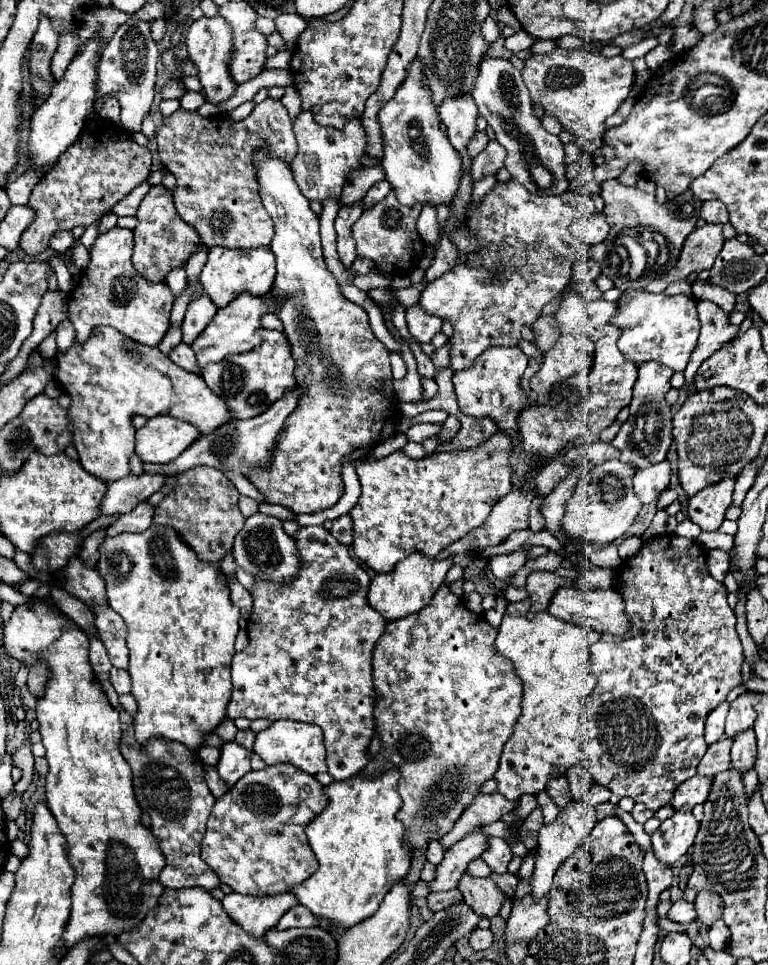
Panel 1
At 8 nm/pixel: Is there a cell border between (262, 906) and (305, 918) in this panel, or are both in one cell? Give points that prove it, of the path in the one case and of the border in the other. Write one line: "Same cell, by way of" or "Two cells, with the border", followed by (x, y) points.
Two cells, with the border (275, 928), (275, 925), (279, 923), (279, 919), (289, 909), (296, 907), (298, 904)

